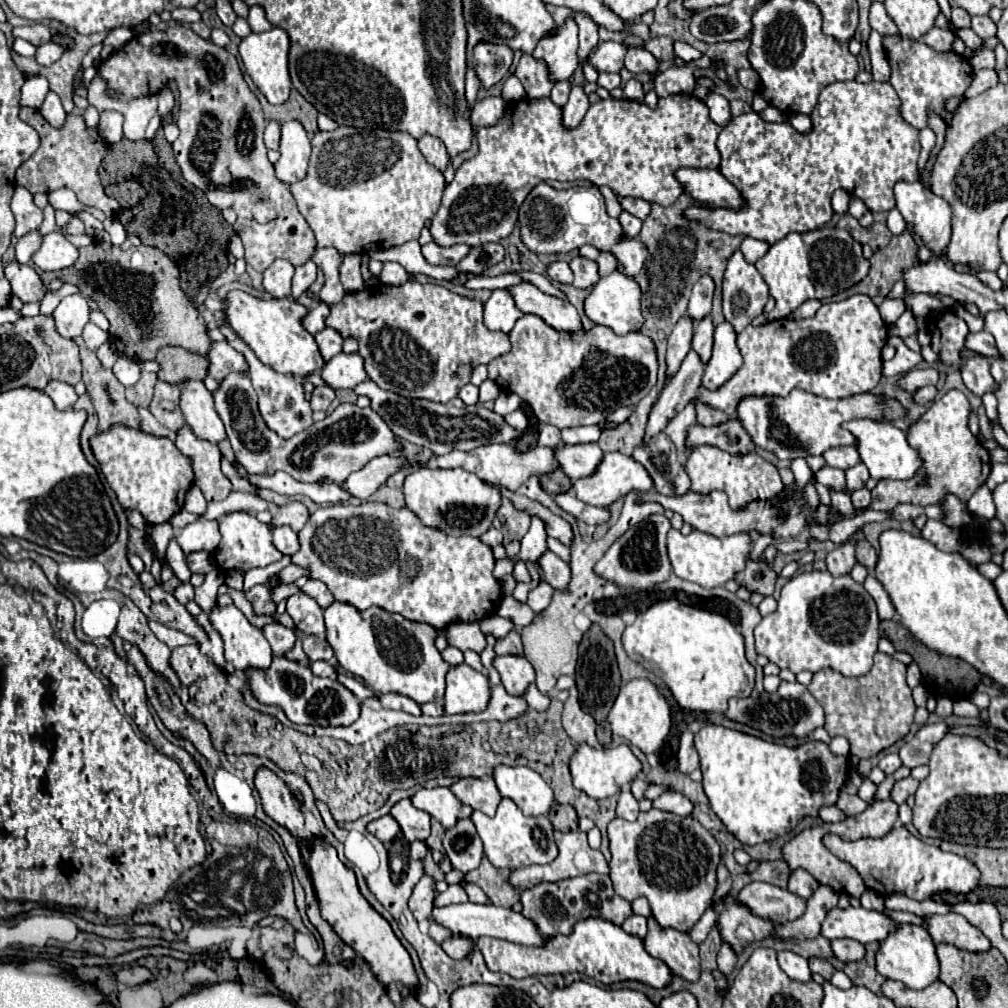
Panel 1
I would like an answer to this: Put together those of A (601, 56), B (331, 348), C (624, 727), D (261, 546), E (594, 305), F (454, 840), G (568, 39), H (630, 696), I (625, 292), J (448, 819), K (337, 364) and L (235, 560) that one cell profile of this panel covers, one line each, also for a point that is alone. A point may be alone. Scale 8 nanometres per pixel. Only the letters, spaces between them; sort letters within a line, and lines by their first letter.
A
B
C H
D L
E I
F
G
J
K

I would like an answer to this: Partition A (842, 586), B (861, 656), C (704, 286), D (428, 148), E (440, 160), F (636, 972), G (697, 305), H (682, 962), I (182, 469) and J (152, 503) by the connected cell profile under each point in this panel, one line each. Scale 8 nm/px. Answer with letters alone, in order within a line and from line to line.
A B
C G
D E
F
H
I J

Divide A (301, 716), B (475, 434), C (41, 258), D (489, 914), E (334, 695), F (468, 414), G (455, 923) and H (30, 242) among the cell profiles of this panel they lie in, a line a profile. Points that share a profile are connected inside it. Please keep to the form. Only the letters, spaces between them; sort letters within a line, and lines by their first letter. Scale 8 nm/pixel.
A E
B F
C
D G
H

